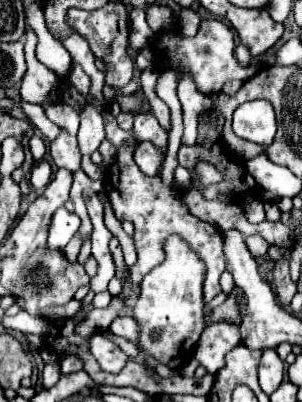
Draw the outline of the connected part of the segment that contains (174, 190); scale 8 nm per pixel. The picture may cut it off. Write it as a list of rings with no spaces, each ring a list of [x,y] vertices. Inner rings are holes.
[[[106,111],[106,139],[116,147],[116,161],[108,167],[108,175],[106,175],[106,193],[108,199],[114,207],[114,213],[120,221],[132,221],[136,235],[134,235],[134,243],[136,243],[136,251],[138,251],[138,261],[134,267],[130,267],[130,283],[138,285],[142,281],[142,277],[154,269],[156,265],[162,263],[164,259],[164,243],[170,235],[180,235],[190,249],[204,261],[206,265],[206,279],[204,279],[204,303],[208,303],[212,297],[216,297],[222,289],[220,289],[220,275],[226,269],[226,259],[224,259],[224,251],[222,251],[222,233],[220,229],[214,229],[214,225],[194,217],[188,207],[184,205],[184,193],[178,185],[164,185],[160,173],[154,177],[142,175],[142,171],[138,169],[138,165],[132,159],[132,147],[134,145],[126,145],[126,141],[134,141],[140,143],[142,139],[152,141],[154,145],[162,147],[162,151],[166,151],[168,147],[168,133],[158,125],[158,121],[150,115],[150,113],[140,113],[134,119],[134,127],[130,133],[122,131],[114,119],[114,115],[110,111]]]

